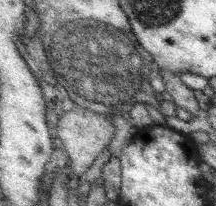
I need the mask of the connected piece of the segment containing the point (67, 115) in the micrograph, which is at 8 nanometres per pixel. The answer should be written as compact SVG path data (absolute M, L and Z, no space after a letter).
M77 105L70 111L65 111L59 117L55 129L60 146L65 151L68 167L71 169L71 173L78 178L95 161L95 157L101 153L102 149L105 146L107 147L114 132L114 127L103 115L89 111L86 108L80 108Z

